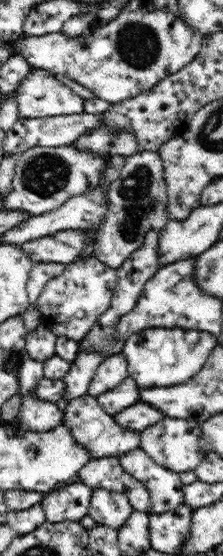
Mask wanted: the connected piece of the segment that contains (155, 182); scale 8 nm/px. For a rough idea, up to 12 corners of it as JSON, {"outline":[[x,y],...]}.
{"outline":[[126,158],[93,255],[113,269],[169,223],[163,159]]}

